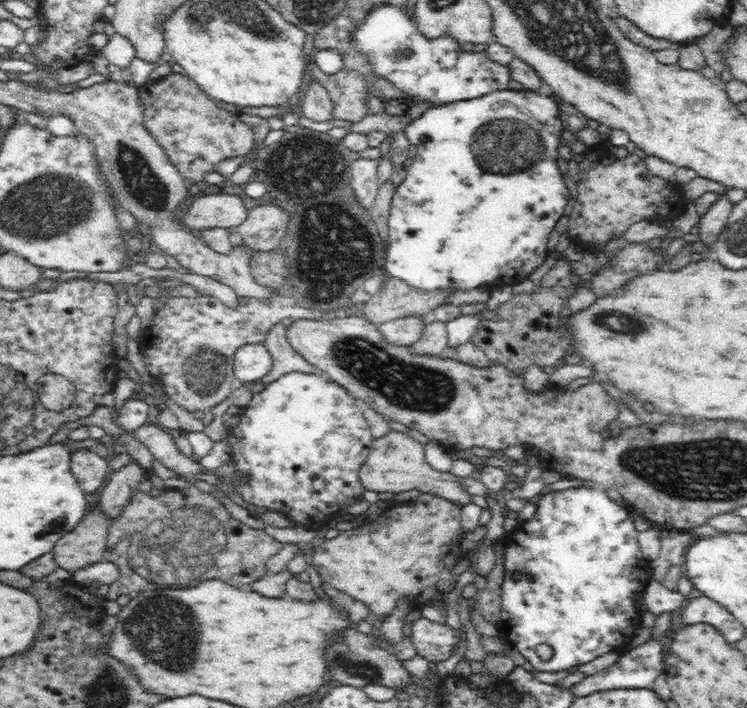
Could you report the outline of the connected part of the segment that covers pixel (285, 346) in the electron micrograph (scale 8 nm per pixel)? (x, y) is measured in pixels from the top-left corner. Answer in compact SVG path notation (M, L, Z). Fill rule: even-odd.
M282 323L275 324L266 335L263 345L268 348L274 360L272 372L268 374L267 382L276 382L278 378L292 372L303 374L319 374L318 368L305 360L289 343L287 327Z

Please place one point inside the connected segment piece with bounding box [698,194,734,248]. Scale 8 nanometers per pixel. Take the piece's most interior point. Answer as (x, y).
(711, 224)

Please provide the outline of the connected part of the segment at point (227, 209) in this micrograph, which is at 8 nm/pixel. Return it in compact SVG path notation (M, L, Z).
M215 193L193 198L181 219L195 232L212 227L230 228L247 221L249 210L240 196Z

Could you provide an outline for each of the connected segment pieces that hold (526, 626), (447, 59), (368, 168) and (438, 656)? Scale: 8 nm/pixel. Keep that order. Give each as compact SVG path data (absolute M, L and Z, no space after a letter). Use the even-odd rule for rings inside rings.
M577 487L557 492L550 491L549 494L543 493L535 501L537 508L532 518L520 523L518 530L509 532L508 536L504 537L504 543L507 545L507 549L505 550L504 582L501 586L502 608L501 615L496 623L498 630L501 632L501 636L506 638L511 646L516 647L516 650L521 652L525 660L536 670L540 670L540 672L560 672L561 670L571 672L576 667L586 664L598 658L598 656L614 652L616 646L629 643L636 635L642 624L642 612L636 611L636 607L634 607L634 596L636 596L634 592L638 592L638 590L642 591L644 584L648 582L650 561L642 555L637 541L638 531L634 527L632 518L628 515L629 509L618 505L615 501L612 502L606 492L600 488ZM514 572L523 575L521 575L518 580L514 580L514 578L512 578ZM540 644L552 646L554 655L550 660L541 660L540 656L536 654L536 646L540 646Z
M382 7L376 8L368 20L364 20L364 26L360 27L355 34L356 43L363 49L367 56L370 56L374 63L375 72L379 76L386 76L395 88L407 94L412 104L416 101L431 101L433 106L447 105L461 100L479 99L491 95L496 91L503 91L508 88L510 75L508 67L493 63L490 59L484 58L482 51L462 51L459 44L450 38L428 40L418 31L415 18L412 20L403 8Z
M360 158L352 162L350 184L354 189L357 202L369 210L377 197L378 192L378 162Z
M422 617L412 623L411 630L417 654L428 662L442 662L454 656L459 637L457 630Z

